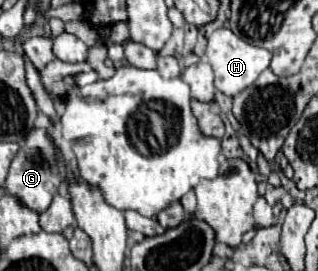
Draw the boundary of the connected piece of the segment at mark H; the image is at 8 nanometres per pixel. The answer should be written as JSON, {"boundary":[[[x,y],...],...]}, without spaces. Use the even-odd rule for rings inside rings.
{"boundary":[[[225,27],[217,29],[211,35],[205,57],[215,71],[215,87],[229,97],[235,97],[249,85],[253,85],[255,79],[261,75],[261,71],[265,71],[269,67],[269,61],[271,61],[271,53],[267,49],[245,43],[241,37],[237,37],[231,29],[225,29]]]}

